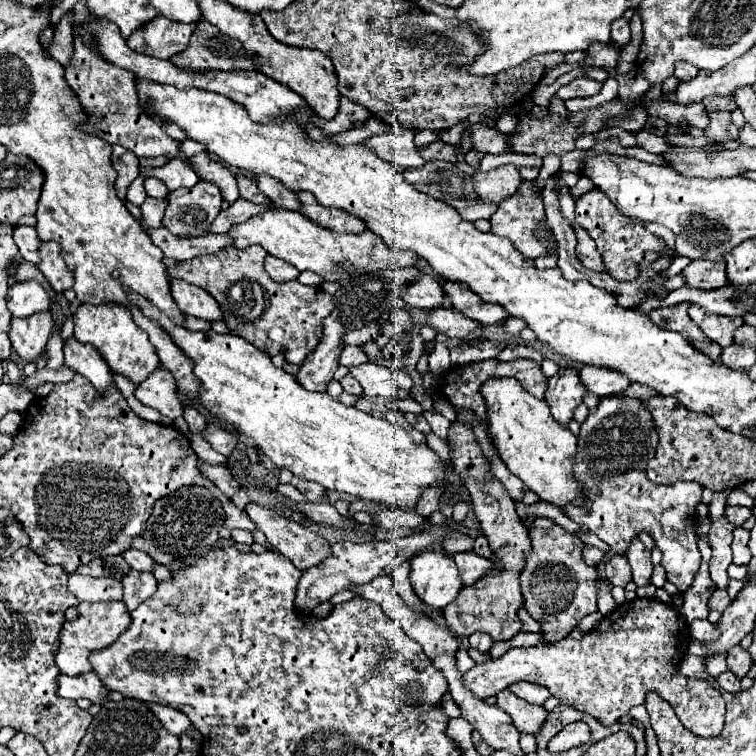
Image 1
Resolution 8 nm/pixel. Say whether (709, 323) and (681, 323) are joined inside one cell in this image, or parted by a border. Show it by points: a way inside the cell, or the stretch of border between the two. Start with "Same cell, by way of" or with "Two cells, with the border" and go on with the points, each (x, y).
Two cells, with the border (691, 305), (688, 310), (690, 318), (710, 340), (719, 344), (723, 349)

